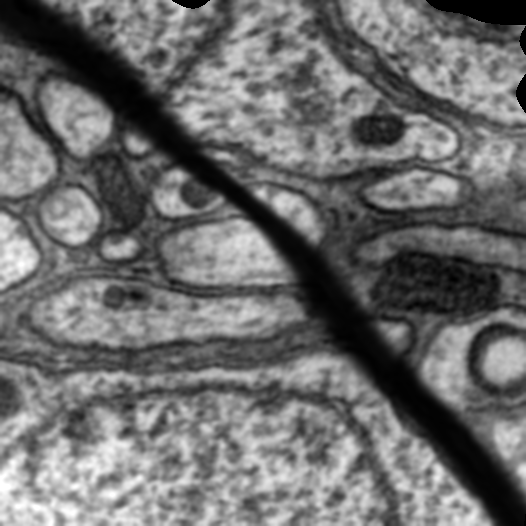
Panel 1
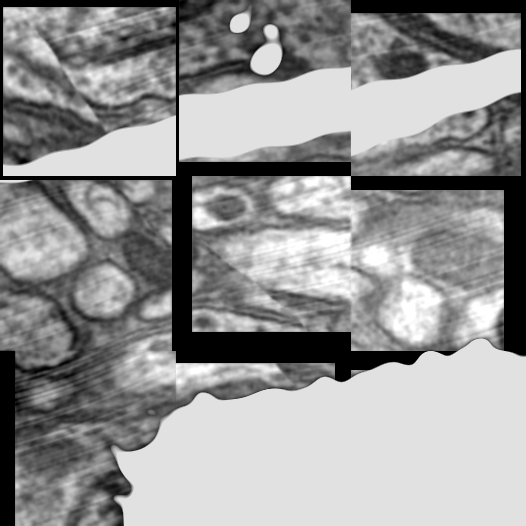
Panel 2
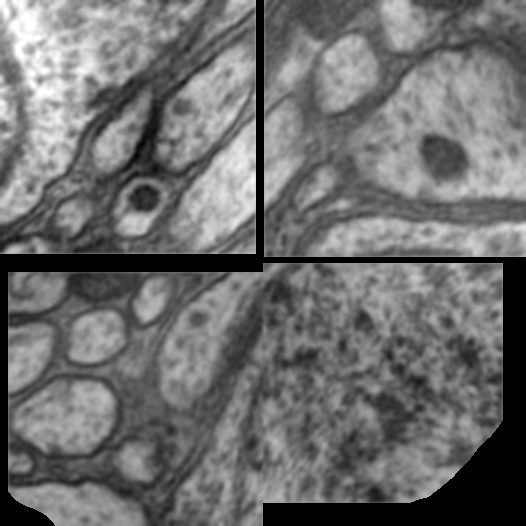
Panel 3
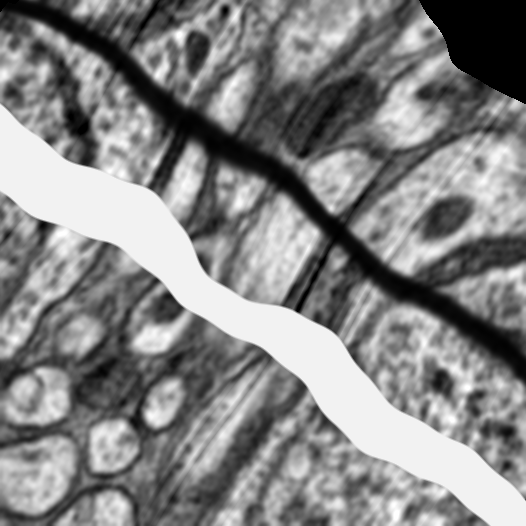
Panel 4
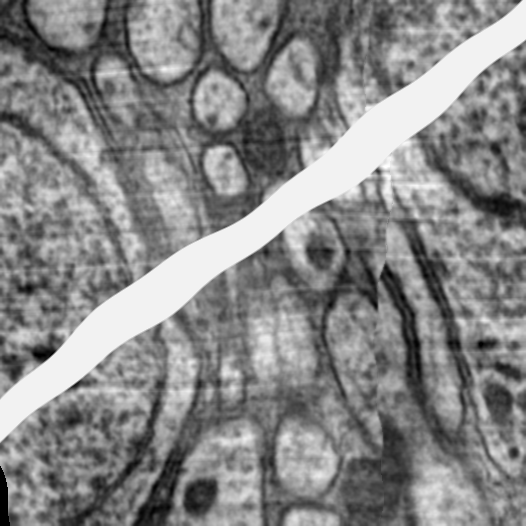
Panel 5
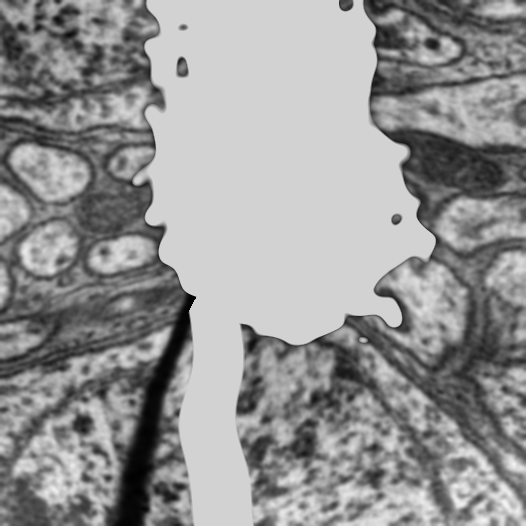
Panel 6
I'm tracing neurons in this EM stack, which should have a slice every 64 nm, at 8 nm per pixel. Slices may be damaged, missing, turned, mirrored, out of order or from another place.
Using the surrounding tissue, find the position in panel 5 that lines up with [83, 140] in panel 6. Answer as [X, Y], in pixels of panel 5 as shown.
[328, 111]

